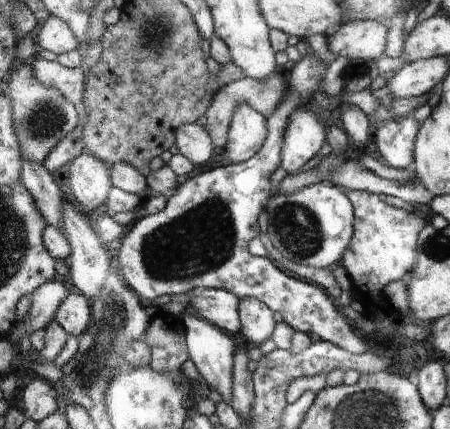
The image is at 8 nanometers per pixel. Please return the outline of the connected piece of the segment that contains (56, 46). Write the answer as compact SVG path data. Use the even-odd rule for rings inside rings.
M50 16L48 20L39 23L37 31L34 33L39 47L43 48L44 54L48 51L54 56L62 52L70 52L78 48L78 40L65 19L57 16Z

